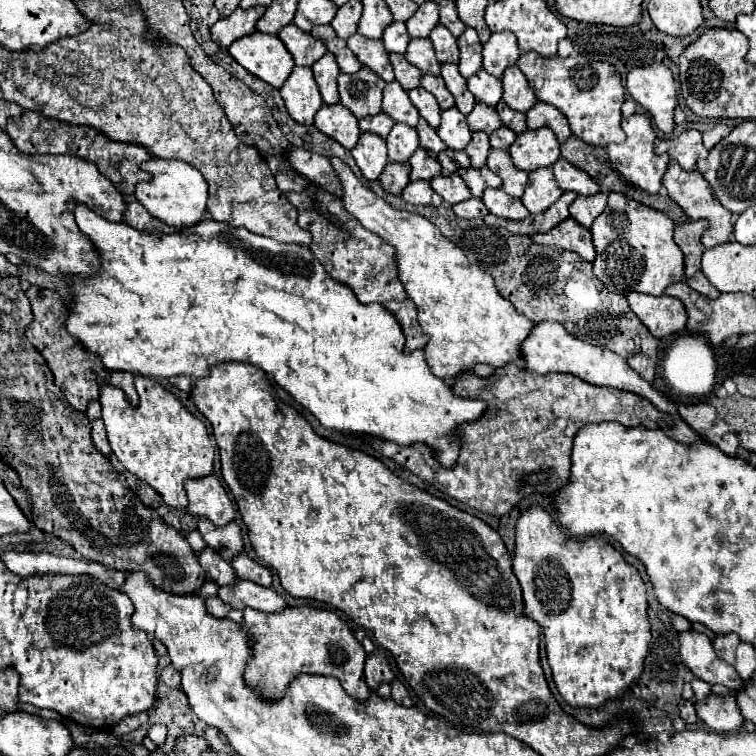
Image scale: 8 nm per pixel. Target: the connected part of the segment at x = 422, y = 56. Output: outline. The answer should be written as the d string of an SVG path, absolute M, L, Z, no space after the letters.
M413 38L407 46L407 52L405 52L405 58L415 64L421 72L429 72L429 74L439 74L441 70L441 64L439 60L435 58L435 52L433 52L433 44L429 38Z

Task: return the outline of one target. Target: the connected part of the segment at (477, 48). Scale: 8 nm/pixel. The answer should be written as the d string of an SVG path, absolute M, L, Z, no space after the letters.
M465 28L465 32L457 38L459 40L459 72L463 78L471 78L475 72L481 70L481 42L473 28Z

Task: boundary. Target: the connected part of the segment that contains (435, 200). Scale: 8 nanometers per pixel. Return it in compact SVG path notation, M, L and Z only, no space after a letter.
M421 180L421 182L409 182L403 190L403 200L409 204L421 204L421 206L441 206L443 200L439 194L433 192L431 184Z

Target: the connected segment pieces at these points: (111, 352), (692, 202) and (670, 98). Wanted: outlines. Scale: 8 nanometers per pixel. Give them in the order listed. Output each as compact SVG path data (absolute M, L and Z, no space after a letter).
M77 204L75 208L75 220L77 226L81 228L83 234L87 234L95 248L101 252L101 272L93 278L87 280L73 280L73 292L75 300L69 304L69 322L67 330L71 336L75 336L89 352L97 354L103 358L105 368L109 370L125 370L131 374L145 374L151 378L171 378L171 376L191 376L193 380L203 378L209 374L209 370L219 364L219 362L247 362L253 364L267 374L273 376L273 380L285 388L301 406L305 406L311 414L319 418L319 422L325 428L335 428L335 430L347 430L347 432L359 432L359 434L373 434L377 438L385 438L391 442L397 442L399 446L411 446L413 442L425 442L437 452L437 458L445 466L453 466L459 454L459 444L455 434L455 428L467 418L479 418L485 410L485 404L481 400L463 400L451 392L451 388L437 376L431 374L431 370L425 364L423 352L411 352L403 354L403 344L405 336L401 332L401 326L393 318L391 312L387 312L381 304L359 304L355 298L353 290L337 280L333 280L323 264L315 260L309 248L299 246L299 244L281 244L275 242L267 236L257 236L245 228L231 228L225 222L215 222L215 220L203 220L191 228L185 228L175 234L149 234L149 232L139 232L125 222L107 222L105 218L97 216L89 208Z
M675 160L669 162L669 168L663 176L663 186L669 194L671 200L675 200L683 212L691 218L691 220L699 220L699 218L705 218L709 222L709 228L705 230L705 234L701 236L701 242L705 248L711 248L711 246L717 246L717 244L723 244L731 238L731 232L733 232L733 224L731 224L731 212L725 210L719 200L713 196L711 192L711 186L707 184L707 180L701 176L699 170L693 170L693 172L685 172Z
M665 64L637 66L627 72L627 90L635 102L649 110L657 128L665 134L673 130L673 110L677 90L671 70Z

